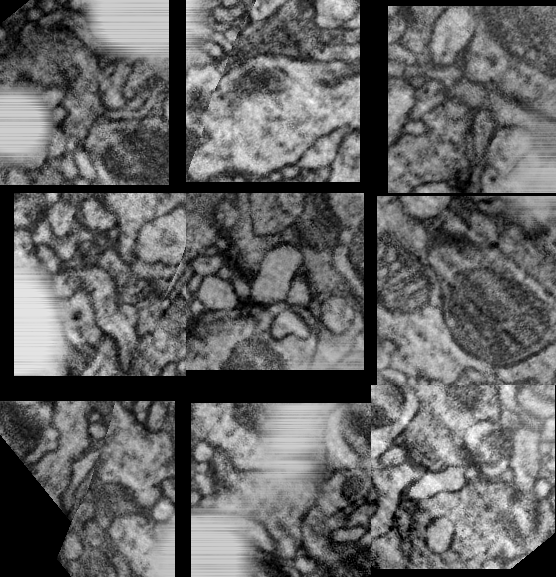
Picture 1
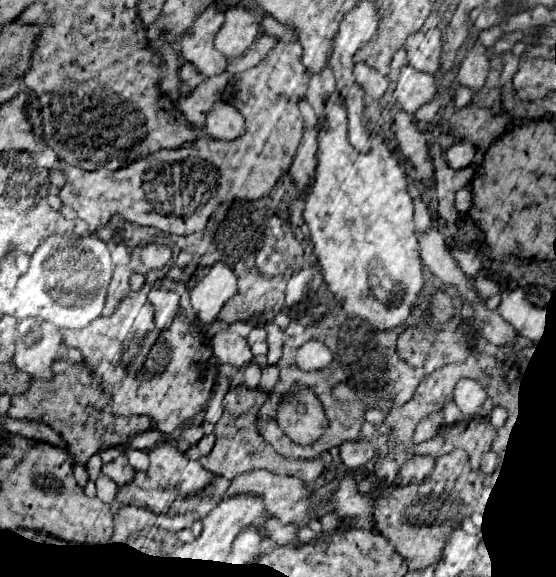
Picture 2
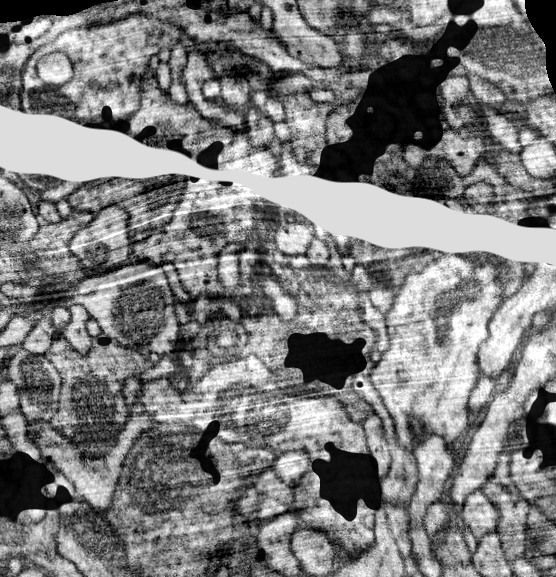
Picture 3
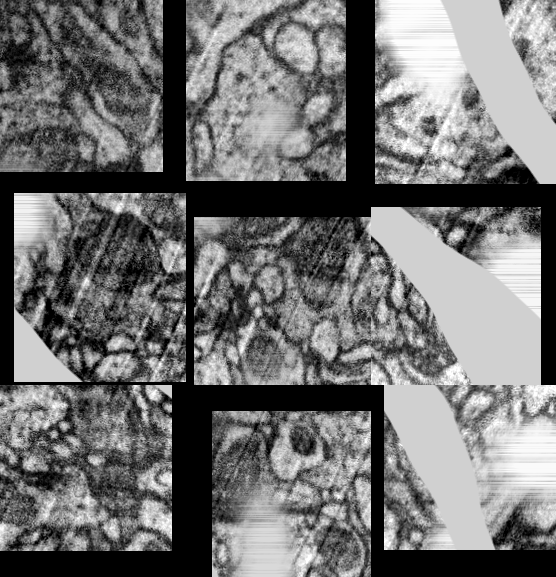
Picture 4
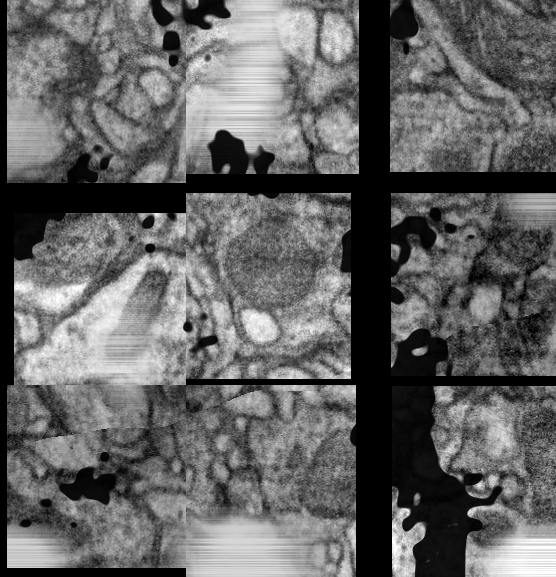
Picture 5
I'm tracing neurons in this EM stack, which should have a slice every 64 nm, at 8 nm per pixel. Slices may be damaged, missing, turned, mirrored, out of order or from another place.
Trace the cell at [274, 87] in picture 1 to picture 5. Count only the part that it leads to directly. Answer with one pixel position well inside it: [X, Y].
[148, 324]

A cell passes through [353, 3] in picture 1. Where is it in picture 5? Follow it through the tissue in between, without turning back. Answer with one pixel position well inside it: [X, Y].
[155, 83]

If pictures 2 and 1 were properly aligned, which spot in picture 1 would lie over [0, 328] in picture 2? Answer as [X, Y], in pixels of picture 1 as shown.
[369, 515]

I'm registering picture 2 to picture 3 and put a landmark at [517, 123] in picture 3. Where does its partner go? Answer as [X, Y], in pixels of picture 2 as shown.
[448, 430]

